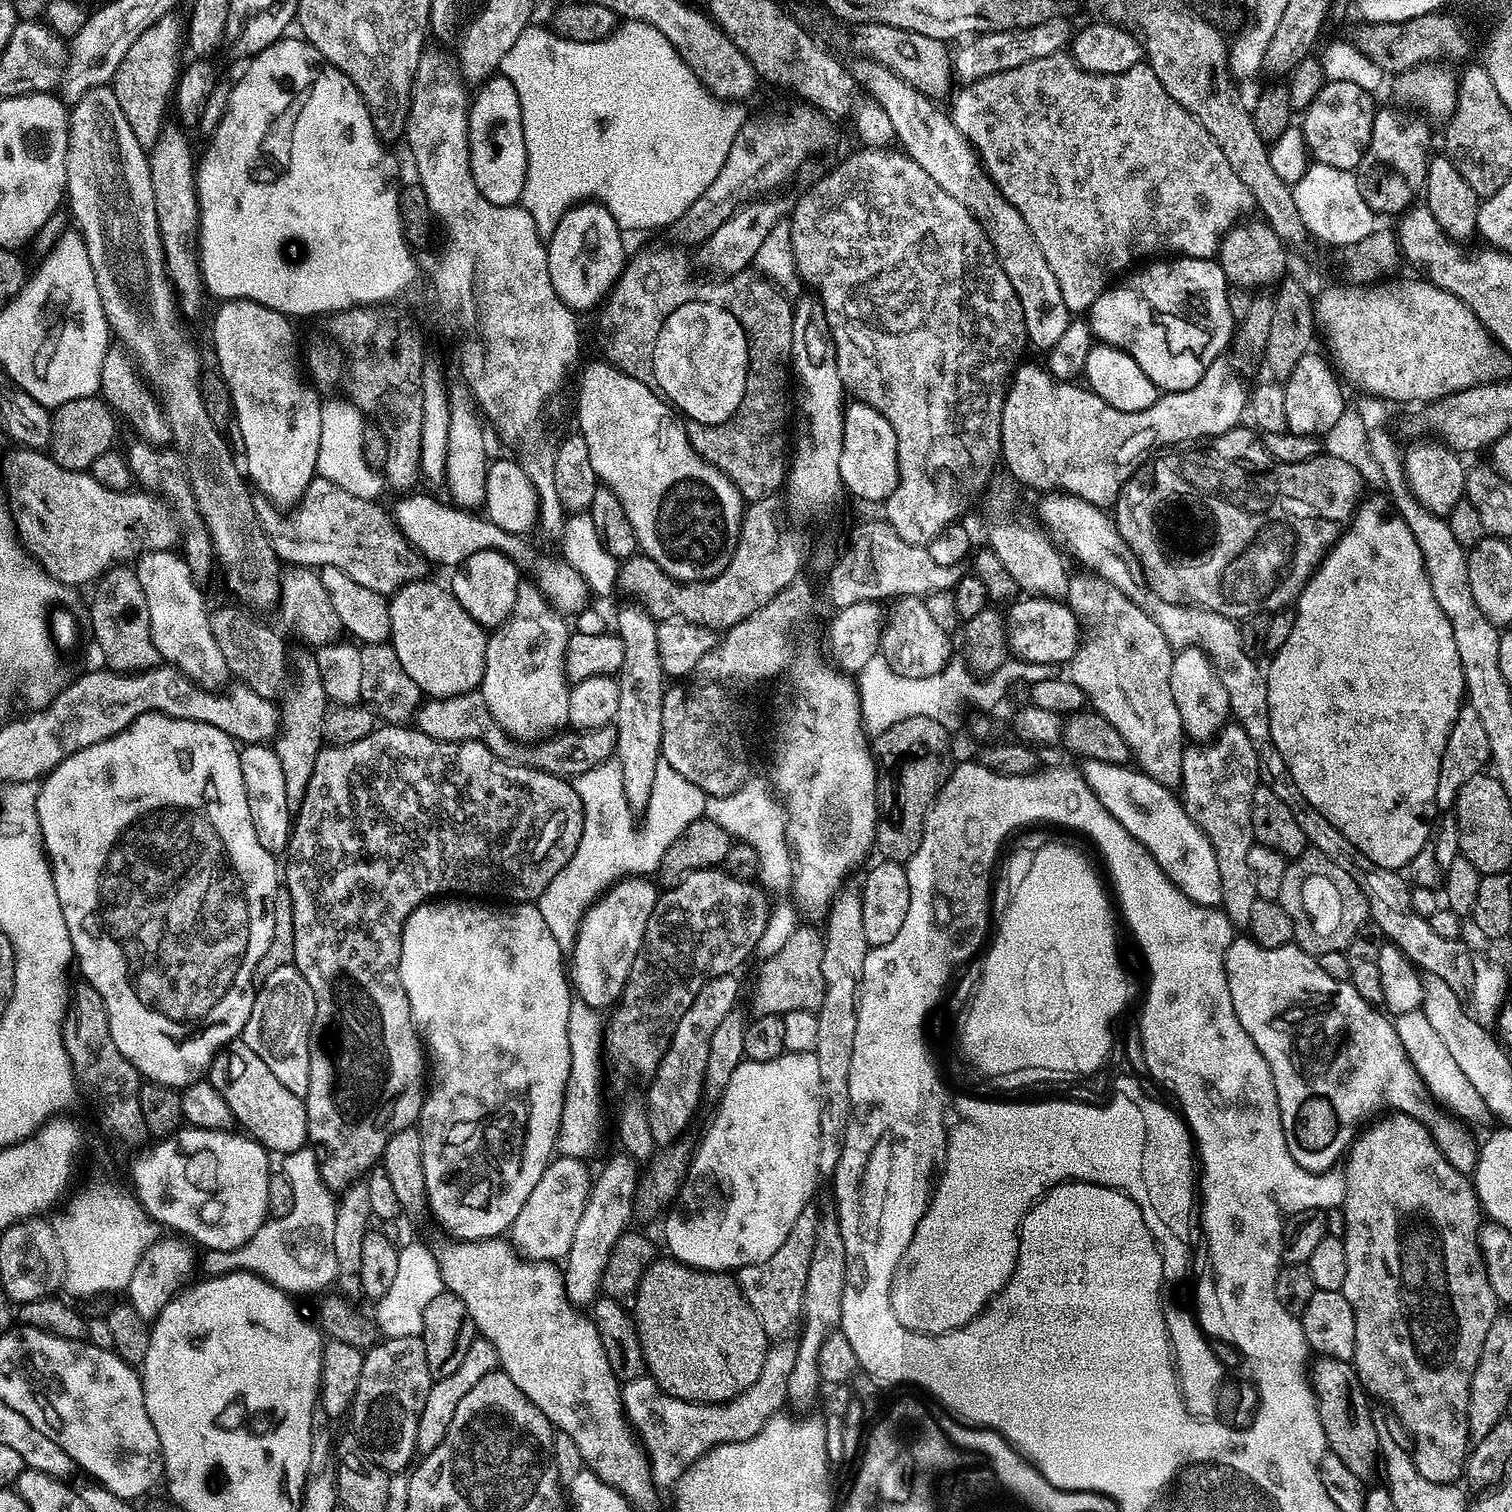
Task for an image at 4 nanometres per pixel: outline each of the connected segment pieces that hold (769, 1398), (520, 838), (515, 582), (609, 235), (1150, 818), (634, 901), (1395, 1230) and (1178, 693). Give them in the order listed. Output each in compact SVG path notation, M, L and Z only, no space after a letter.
M777 1339L769 1347L758 1382L736 1396L735 1400L727 1400L724 1404L695 1404L689 1400L679 1400L663 1392L647 1374L627 1381L622 1388L622 1407L627 1423L638 1433L639 1443L648 1457L652 1481L661 1489L671 1489L682 1473L714 1446L742 1442L760 1433L769 1418L785 1407L788 1399L786 1382L790 1382L795 1357L796 1340Z
M377 726L370 734L366 734L366 738L358 738L358 742L334 744L320 749L314 762L314 774L310 774L310 786L306 786L302 802L294 812L286 853L288 865L283 865L282 868L282 884L288 889L294 910L292 963L302 974L302 978L310 982L310 990L314 990L316 1013L308 1039L310 1086L302 1099L308 1119L308 1144L314 1146L318 1170L322 1174L322 1182L326 1182L328 1188L343 1190L349 1184L359 1181L377 1167L384 1155L386 1142L390 1142L390 1138L394 1138L398 1130L411 1128L420 1119L426 1091L426 1049L420 1033L412 1023L410 1002L406 998L406 990L402 990L400 977L400 939L408 915L419 904L447 893L444 892L447 888L457 888L460 891L457 893L471 894L476 898L501 896L504 902L539 901L542 890L550 886L554 874L558 874L558 870L562 870L562 866L570 862L578 846L578 838L582 836L583 821L584 811L575 783L527 764L498 758L478 740L435 740L422 734L415 726Z
M498 549L480 550L466 558L460 567L451 574L450 590L454 598L485 630L495 630L506 622L510 610L514 610L514 598L518 594L518 586L522 576L517 561L511 560Z
M581 202L573 204L572 209L558 222L552 236L547 237L548 265L550 266L550 282L554 282L554 290L558 298L573 310L580 308L592 308L596 303L603 301L612 291L616 279L622 274L626 263L626 251L624 252L625 233L616 225L610 210L606 210L599 202Z
M1083 761L1082 775L1098 802L1122 822L1124 829L1152 855L1166 878L1170 878L1186 898L1207 908L1223 905L1222 877L1218 874L1214 846L1210 846L1210 838L1196 825L1194 818L1186 814L1173 789L1159 784L1139 767L1110 762Z
M637 874L617 880L595 904L585 910L584 917L580 919L576 940L570 949L570 984L575 995L579 999L581 996L584 999L581 1001L589 1008L607 1009L615 1005L624 993L630 966L634 966L634 958L642 946L650 914L654 914L656 905L658 888L648 879L647 875Z
M1396 1112L1381 1115L1372 1123L1352 1141L1342 1164L1346 1182L1342 1205L1346 1282L1342 1291L1350 1310L1354 1310L1351 1363L1365 1389L1373 1397L1385 1400L1401 1426L1412 1435L1410 1455L1422 1478L1456 1484L1465 1471L1470 1451L1470 1382L1486 1334L1498 1315L1498 1301L1477 1244L1482 1209L1471 1179L1450 1166L1421 1120Z
M1181 648L1173 655L1170 666L1170 694L1174 694L1174 706L1178 706L1184 735L1189 741L1207 742L1229 723L1226 686L1222 686L1211 658L1201 648Z

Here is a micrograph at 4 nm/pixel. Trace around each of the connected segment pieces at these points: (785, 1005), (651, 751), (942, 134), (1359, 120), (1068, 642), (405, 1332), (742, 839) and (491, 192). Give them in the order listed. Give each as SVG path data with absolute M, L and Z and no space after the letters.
M797 926L794 934L778 950L778 954L767 957L760 970L760 981L756 984L756 997L752 1000L756 1016L782 1016L794 1010L815 1012L822 1006L826 994L826 982L822 978L822 954L824 937L821 929Z
M628 602L614 620L614 632L624 647L622 666L618 673L620 694L616 729L615 759L622 770L622 784L626 790L626 802L634 810L648 806L656 767L662 763L662 702L666 691L666 677L662 670L662 658L658 658L657 620L636 602Z
M867 58L856 60L850 71L855 83L869 97L880 104L893 126L892 135L895 143L909 156L950 198L962 202L972 217L984 227L988 240L996 256L1000 259L1002 270L1006 270L1006 278L1010 278L1010 286L1014 286L1014 294L1018 294L1018 302L1022 306L1022 318L1026 340L1041 350L1047 350L1066 334L1070 313L1066 302L1062 302L1062 290L1058 290L1058 282L1054 282L1054 274L1050 274L1050 266L1046 266L1046 258L1026 222L1012 203L996 191L976 149L960 133L952 122L951 115L939 108L935 99L929 99L914 86L906 83L898 74Z
M1328 80L1322 85L1317 97L1302 112L1304 121L1298 124L1308 147L1309 157L1315 163L1329 164L1338 170L1353 171L1362 162L1364 152L1368 149L1372 123L1378 107L1373 93L1354 86L1354 82Z
M1031 594L1020 599L1017 599L1011 605L1013 608L1007 609L1006 612L1009 653L1015 659L1025 660L1026 663L1046 663L1053 666L1067 665L1080 648L1082 639L1080 617L1068 607L1063 599L1047 600L1045 596L1033 596Z
M418 1242L403 1245L399 1252L397 1277L390 1290L374 1306L377 1328L386 1338L420 1336L426 1306L443 1291L440 1264L435 1251Z
M749 782L734 790L734 794L711 797L706 804L706 816L707 819L718 822L718 826L722 826L722 830L726 830L733 841L754 846L760 867L758 880L769 893L791 893L794 861L784 832L784 806L767 783Z
M493 74L475 89L468 105L468 145L474 186L478 186L482 198L494 202L499 208L520 204L520 195L526 186L526 142L522 138L522 110L518 94L514 94L514 86L510 86L506 77Z

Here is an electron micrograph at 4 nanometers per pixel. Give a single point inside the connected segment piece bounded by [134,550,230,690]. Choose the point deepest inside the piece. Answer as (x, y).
(179, 619)

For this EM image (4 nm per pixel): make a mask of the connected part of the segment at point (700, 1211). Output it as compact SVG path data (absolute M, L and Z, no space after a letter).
M815 1051L810 1052L785 1052L783 1056L774 1058L770 1062L754 1062L745 1059L743 1064L734 1070L730 1077L730 1082L726 1090L718 1097L716 1117L712 1120L712 1125L704 1132L704 1137L700 1140L700 1145L694 1148L694 1155L691 1157L688 1174L684 1177L680 1191L674 1203L667 1209L668 1217L664 1220L664 1244L668 1247L667 1255L671 1259L679 1260L682 1264L688 1264L692 1268L699 1268L706 1272L727 1272L739 1270L766 1262L770 1254L786 1242L786 1234L790 1234L790 1229L794 1226L798 1214L802 1214L804 1208L813 1203L812 1195L816 1192L816 1183L822 1180L818 1170L818 1134L820 1133L820 1112L824 1108L824 1101L820 1090L820 1079L818 1078L818 1058Z

